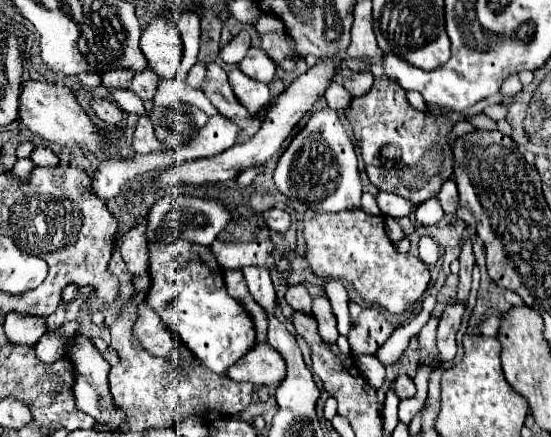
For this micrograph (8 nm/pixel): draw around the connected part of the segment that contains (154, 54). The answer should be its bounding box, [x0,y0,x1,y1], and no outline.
[141,17,183,79]

